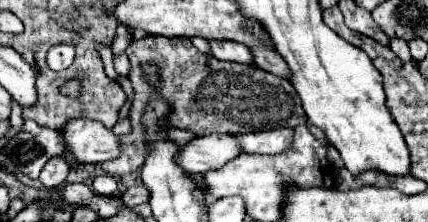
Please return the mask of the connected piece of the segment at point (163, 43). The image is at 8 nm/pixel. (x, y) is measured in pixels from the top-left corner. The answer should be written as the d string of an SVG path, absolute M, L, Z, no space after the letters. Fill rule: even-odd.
M147 36L143 40L133 40L127 46L127 54L131 60L129 80L135 90L135 98L131 106L133 132L118 136L121 142L121 156L113 162L101 164L101 170L109 176L135 172L145 162L141 116L153 88L149 88L147 80L141 76L141 62L155 62L159 66L161 92L167 96L167 102L173 108L167 122L173 124L175 128L185 128L195 132L197 136L207 136L215 132L249 134L259 130L295 128L297 124L307 124L301 98L297 96L293 84L289 84L287 78L279 78L269 72L263 72L255 64L221 62L213 56L205 56L191 44L189 38L171 40L165 36Z

